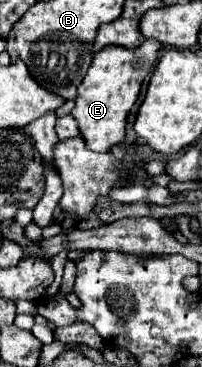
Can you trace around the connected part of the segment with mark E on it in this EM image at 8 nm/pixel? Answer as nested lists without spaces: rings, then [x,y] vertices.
[[[145,40],[137,48],[105,46],[99,52],[95,52],[93,64],[89,66],[85,80],[79,84],[75,108],[71,110],[79,124],[81,136],[87,142],[87,148],[95,152],[107,152],[113,144],[123,142],[127,114],[139,96],[143,80],[157,62],[159,50],[161,44],[157,40]]]

